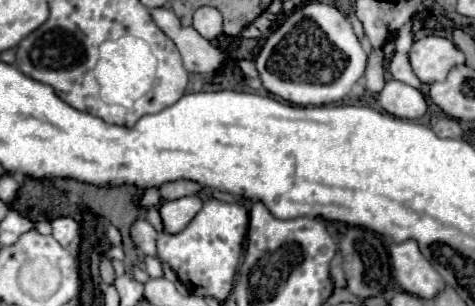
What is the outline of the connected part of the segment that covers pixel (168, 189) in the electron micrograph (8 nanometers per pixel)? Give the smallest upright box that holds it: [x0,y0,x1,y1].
[159,180,203,200]

